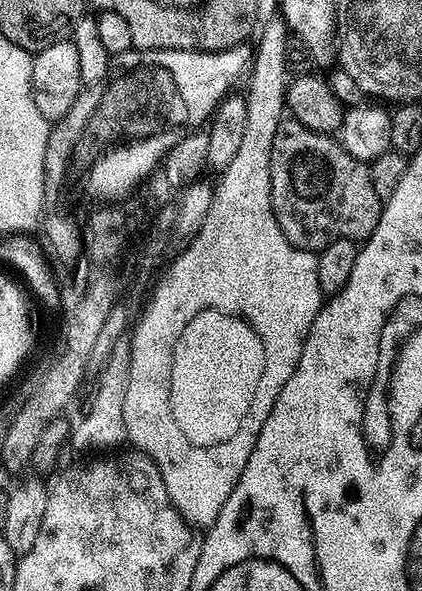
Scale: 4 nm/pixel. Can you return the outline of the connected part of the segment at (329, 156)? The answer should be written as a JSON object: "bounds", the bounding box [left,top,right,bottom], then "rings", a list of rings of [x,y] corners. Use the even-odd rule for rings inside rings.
{"bounds":[271,118,383,253],"rings":[[[282,118],[279,129],[275,129],[275,141],[271,145],[271,185],[273,212],[279,227],[291,245],[304,251],[316,253],[331,245],[331,241],[340,239],[364,241],[375,225],[379,225],[383,201],[379,193],[375,193],[375,185],[371,185],[369,164],[351,157],[332,134],[321,135],[307,129],[307,125],[295,118]]]}

